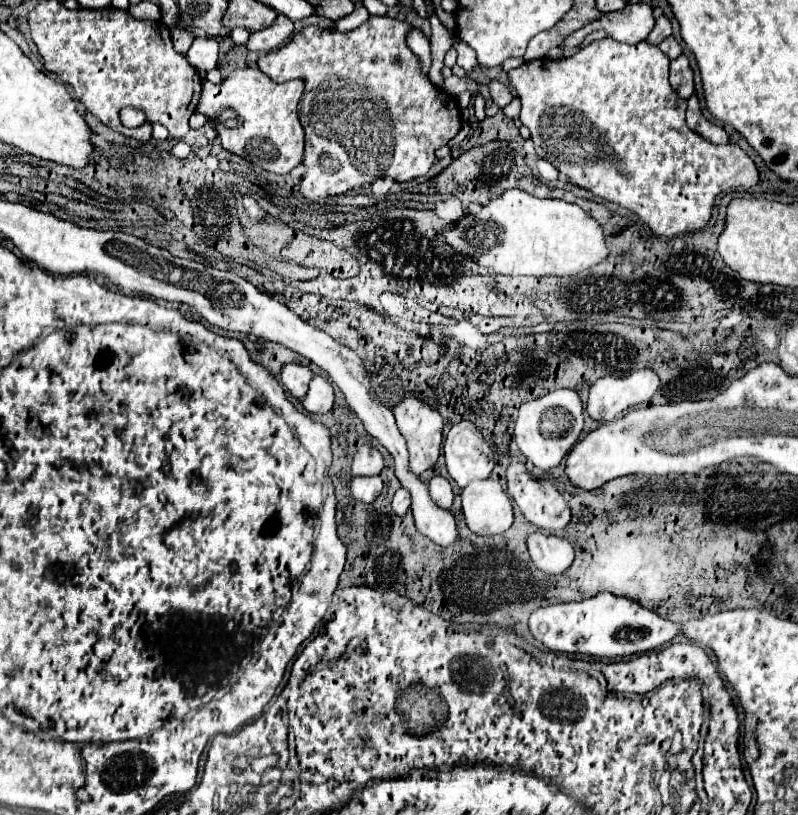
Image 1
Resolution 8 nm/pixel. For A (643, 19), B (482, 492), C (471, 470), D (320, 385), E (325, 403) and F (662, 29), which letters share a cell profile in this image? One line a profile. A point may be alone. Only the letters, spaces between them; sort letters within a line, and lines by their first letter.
A
B
C
D E
F

